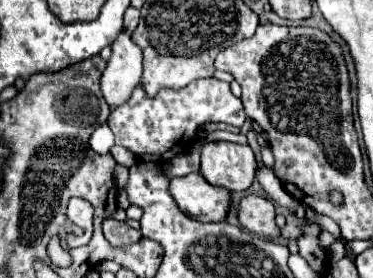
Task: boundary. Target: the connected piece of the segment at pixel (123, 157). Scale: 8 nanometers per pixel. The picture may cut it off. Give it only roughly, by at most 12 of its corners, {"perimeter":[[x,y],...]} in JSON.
{"perimeter":[[113,146],[110,153],[128,168],[137,161],[129,150]]}

